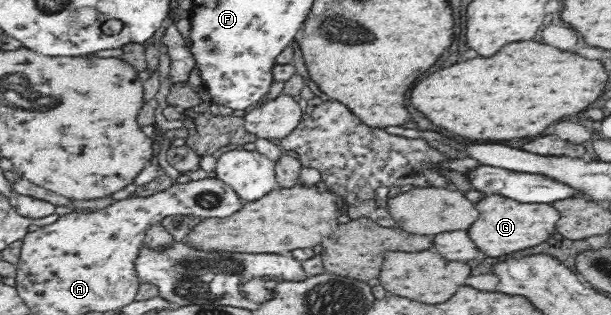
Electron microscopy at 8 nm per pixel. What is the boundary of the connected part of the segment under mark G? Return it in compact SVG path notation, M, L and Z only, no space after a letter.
M497 194L483 198L476 203L476 207L479 220L469 228L469 236L473 238L479 250L483 250L487 256L493 256L493 258L545 242L556 232L556 224L560 219L560 212L554 205L517 202Z

